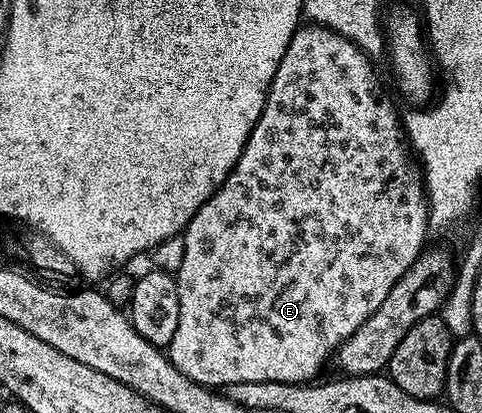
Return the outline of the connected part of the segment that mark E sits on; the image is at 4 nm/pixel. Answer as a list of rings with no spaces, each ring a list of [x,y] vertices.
[[[307,23],[295,30],[289,47],[277,67],[277,75],[273,75],[273,83],[267,92],[265,107],[261,111],[261,115],[257,119],[249,139],[245,143],[241,159],[237,159],[233,171],[225,179],[225,183],[202,205],[197,211],[197,215],[193,215],[193,219],[181,234],[185,243],[185,259],[181,259],[181,267],[175,278],[177,293],[180,296],[180,319],[177,321],[177,329],[169,346],[169,356],[172,363],[181,372],[189,375],[189,379],[193,379],[197,383],[208,387],[226,387],[233,383],[255,383],[257,381],[298,381],[307,383],[312,379],[318,378],[322,374],[319,372],[322,371],[323,364],[330,357],[332,360],[333,354],[338,350],[340,343],[345,339],[349,339],[349,335],[353,335],[353,331],[357,331],[357,327],[361,327],[361,323],[365,323],[365,319],[369,319],[369,315],[373,315],[373,311],[377,311],[377,307],[381,307],[381,302],[385,299],[385,295],[389,295],[389,291],[393,291],[393,287],[403,278],[405,271],[418,259],[420,253],[424,252],[425,246],[428,244],[428,242],[426,243],[427,233],[429,234],[427,191],[423,188],[423,175],[420,166],[413,160],[412,150],[408,146],[407,138],[403,131],[400,110],[395,110],[395,105],[390,101],[390,96],[386,92],[377,93],[377,97],[371,97],[367,93],[369,79],[351,79],[351,49],[353,47],[354,44],[351,41],[348,45],[345,45],[345,38],[341,34],[332,29],[326,29],[323,25]]]

